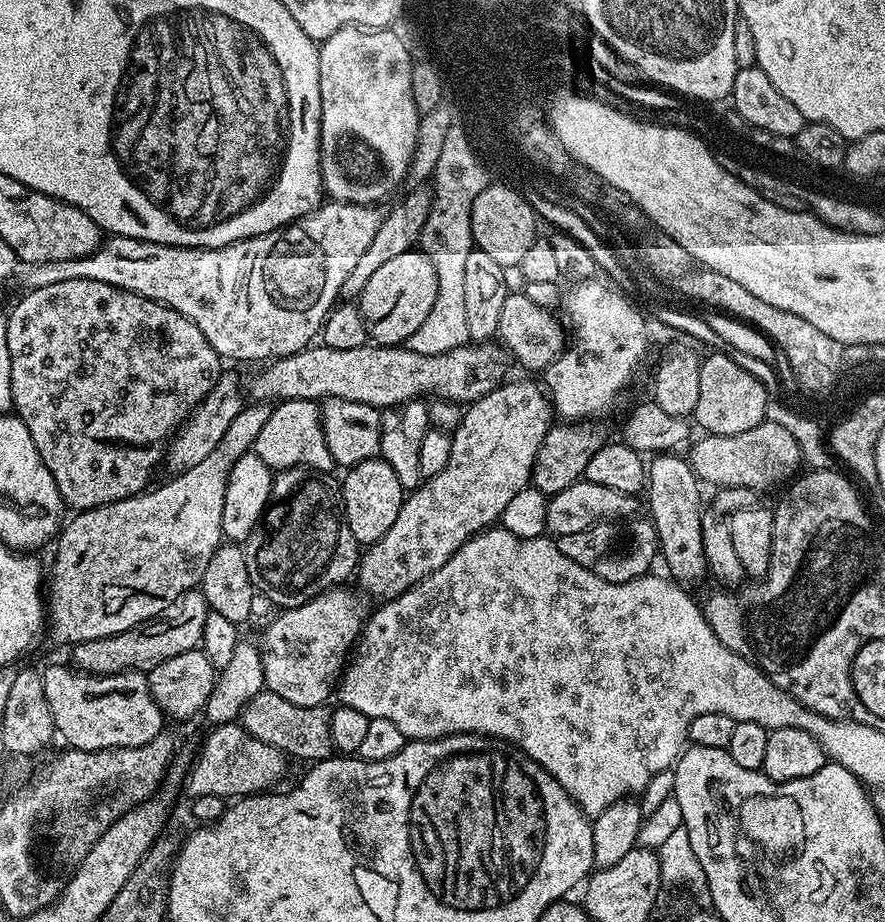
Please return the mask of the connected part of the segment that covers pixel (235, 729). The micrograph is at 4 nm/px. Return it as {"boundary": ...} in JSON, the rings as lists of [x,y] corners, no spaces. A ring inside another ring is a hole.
{"boundary":[[[236,722],[215,725],[211,731],[188,772],[189,797],[243,798],[267,793],[279,785],[276,783],[283,778],[284,771],[290,765],[285,752],[278,750],[270,742],[258,742],[258,738],[251,736]]]}

